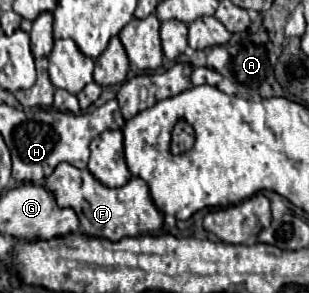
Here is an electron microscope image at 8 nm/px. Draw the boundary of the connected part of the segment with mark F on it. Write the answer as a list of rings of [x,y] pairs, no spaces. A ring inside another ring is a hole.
[[[59,164],[45,180],[45,188],[53,194],[59,208],[73,208],[83,232],[95,238],[121,240],[125,236],[143,236],[163,226],[163,214],[155,208],[149,188],[141,178],[131,178],[121,188],[107,188],[93,178],[89,170],[79,170],[71,164]]]

